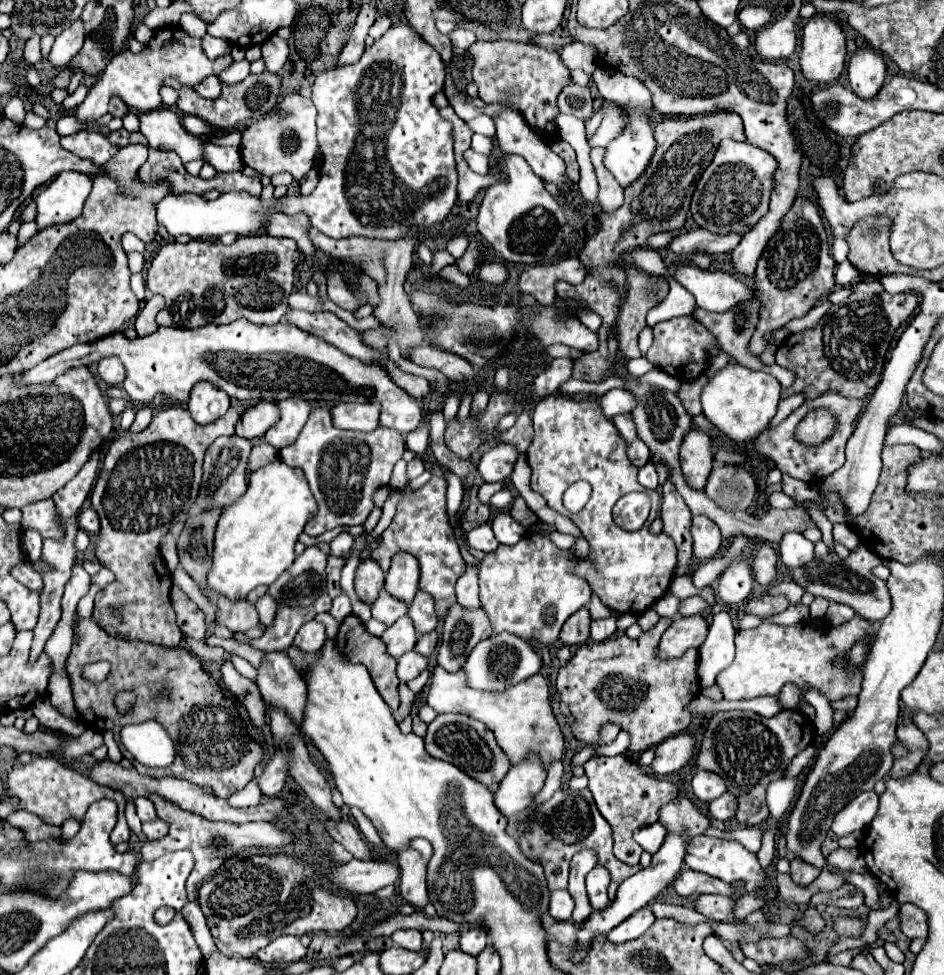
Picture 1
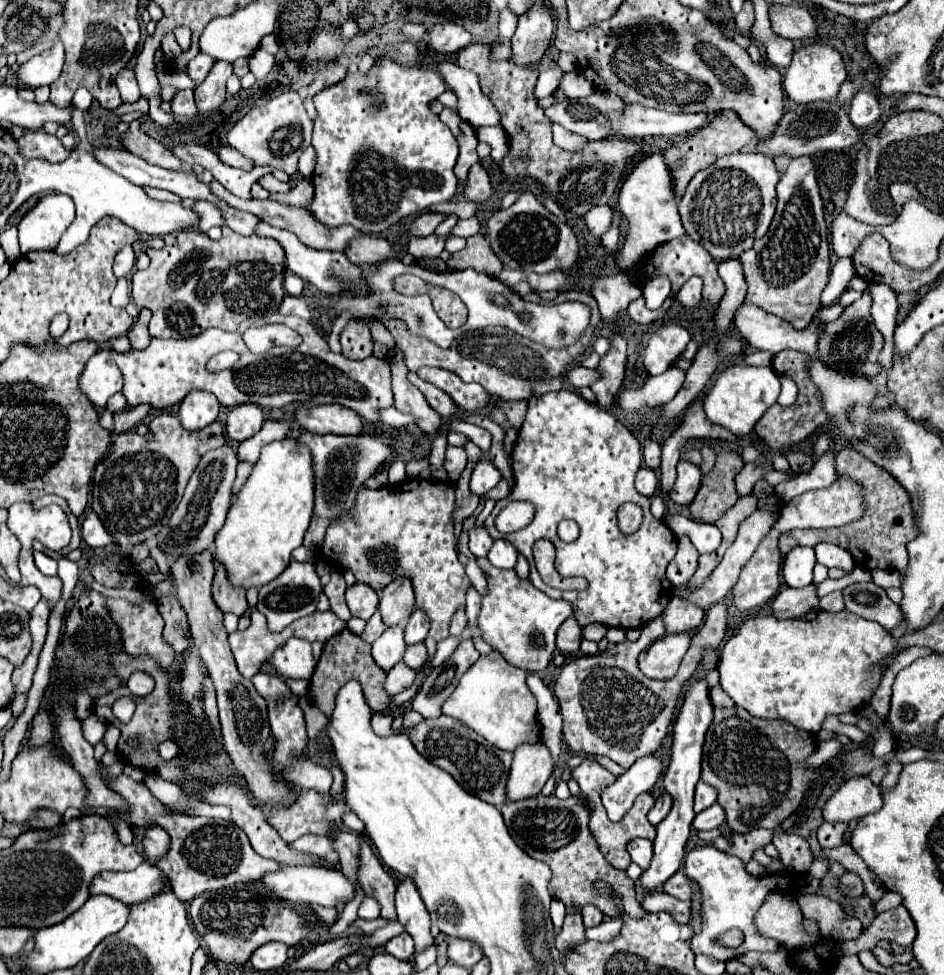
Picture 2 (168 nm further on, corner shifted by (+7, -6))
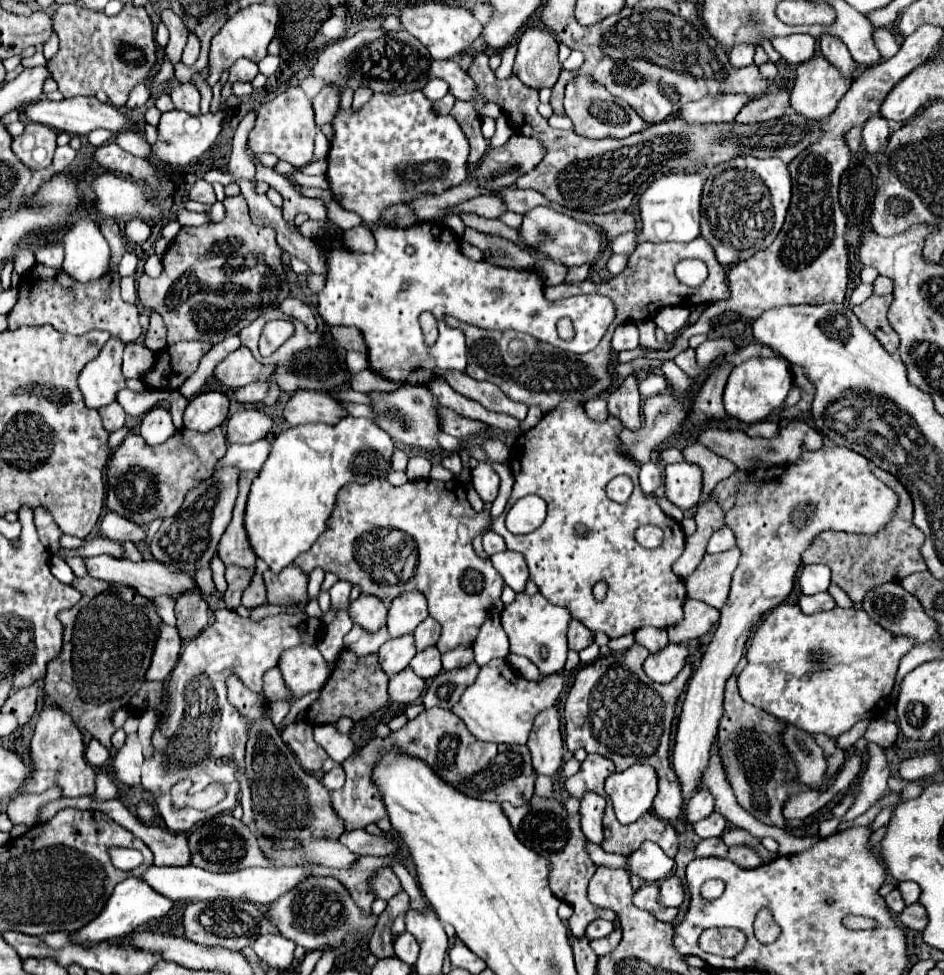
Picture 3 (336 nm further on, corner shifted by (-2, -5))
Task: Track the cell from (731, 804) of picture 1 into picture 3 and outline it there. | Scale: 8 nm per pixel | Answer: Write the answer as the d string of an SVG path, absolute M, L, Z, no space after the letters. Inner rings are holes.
M718 813L708 815L706 819L694 823L694 831L698 837L708 839L708 837L720 837L726 829L726 821L722 821L722 817L718 817Z

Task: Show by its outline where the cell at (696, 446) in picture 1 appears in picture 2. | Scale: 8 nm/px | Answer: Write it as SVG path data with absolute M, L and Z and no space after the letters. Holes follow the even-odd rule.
M681 460L677 464L677 480L669 492L669 498L679 506L691 504L691 500L699 490L699 484L701 484L701 470L695 464Z

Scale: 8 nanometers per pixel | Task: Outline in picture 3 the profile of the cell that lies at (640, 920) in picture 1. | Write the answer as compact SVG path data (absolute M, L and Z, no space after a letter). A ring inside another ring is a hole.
M616 927L608 937L602 937L598 941L590 941L590 947L596 951L598 957L602 957L602 955L606 955L606 953L610 953L610 951L614 951L618 947L620 937L622 937L622 931Z

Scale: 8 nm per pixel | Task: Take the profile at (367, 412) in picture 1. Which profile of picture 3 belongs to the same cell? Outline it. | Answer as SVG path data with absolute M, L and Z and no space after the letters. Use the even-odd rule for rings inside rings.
M296 391L284 407L284 417L290 425L304 423L336 425L346 415L348 413L340 401L336 401L328 393L318 391Z

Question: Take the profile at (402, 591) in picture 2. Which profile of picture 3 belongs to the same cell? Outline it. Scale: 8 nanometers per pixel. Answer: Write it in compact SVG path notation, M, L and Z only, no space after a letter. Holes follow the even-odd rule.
M420 591L402 593L388 607L388 631L392 637L402 637L412 633L426 617L426 597Z

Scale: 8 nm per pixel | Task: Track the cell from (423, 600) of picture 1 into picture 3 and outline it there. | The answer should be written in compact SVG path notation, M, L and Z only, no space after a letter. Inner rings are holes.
M426 617L426 619L416 627L416 631L414 631L416 649L422 651L422 649L426 649L426 647L430 647L430 645L436 645L438 637L440 637L440 625L438 625L438 621L434 621L432 617Z

